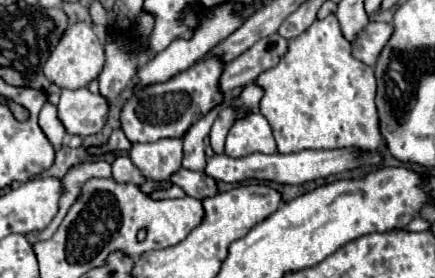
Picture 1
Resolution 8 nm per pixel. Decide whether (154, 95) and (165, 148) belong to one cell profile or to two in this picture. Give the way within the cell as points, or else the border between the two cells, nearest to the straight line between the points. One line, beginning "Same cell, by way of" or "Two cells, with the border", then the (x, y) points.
Two cells, with the border (133, 144), (153, 143), (159, 141), (160, 139), (167, 138), (183, 139)

